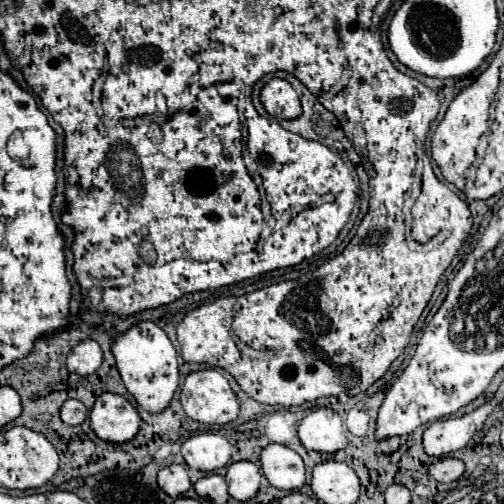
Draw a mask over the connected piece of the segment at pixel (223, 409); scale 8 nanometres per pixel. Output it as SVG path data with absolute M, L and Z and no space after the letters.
M214 368L186 376L180 392L184 412L204 424L228 424L238 416L238 400L228 380Z

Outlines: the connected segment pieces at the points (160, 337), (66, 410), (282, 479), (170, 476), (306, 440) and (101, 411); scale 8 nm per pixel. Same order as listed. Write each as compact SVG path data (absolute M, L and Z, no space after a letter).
M138 322L114 338L112 354L116 358L120 378L136 402L146 412L162 412L178 388L178 356L166 332L154 322Z
M66 400L60 408L60 418L64 424L78 426L86 418L86 406L80 400Z
M268 444L260 454L260 464L274 488L300 490L304 486L304 462L288 446Z
M170 464L158 472L158 486L170 496L170 498L180 498L190 486L190 478L180 464Z
M318 408L304 416L298 428L300 442L306 450L334 454L346 446L340 416L330 408Z
M102 394L90 412L90 428L106 442L128 442L140 426L138 410L120 394Z

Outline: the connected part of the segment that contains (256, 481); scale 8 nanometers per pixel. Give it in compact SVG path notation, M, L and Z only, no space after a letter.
M234 462L228 466L226 482L228 482L228 494L234 500L250 500L256 496L260 488L262 474L256 464L252 462Z

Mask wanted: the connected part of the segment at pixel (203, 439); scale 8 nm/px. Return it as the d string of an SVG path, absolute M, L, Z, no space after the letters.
M216 432L194 434L182 444L182 456L190 470L212 472L230 462L230 442Z

